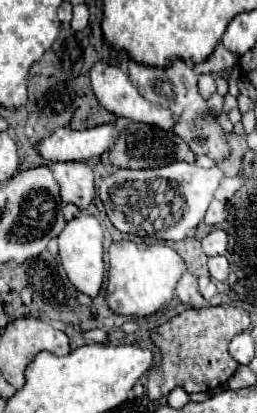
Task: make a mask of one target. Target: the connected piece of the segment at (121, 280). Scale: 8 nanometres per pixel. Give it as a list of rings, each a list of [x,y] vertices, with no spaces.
[[[119,241],[109,247],[109,281],[105,301],[117,315],[147,317],[163,309],[175,293],[175,285],[185,271],[185,263],[167,241],[154,244]]]

